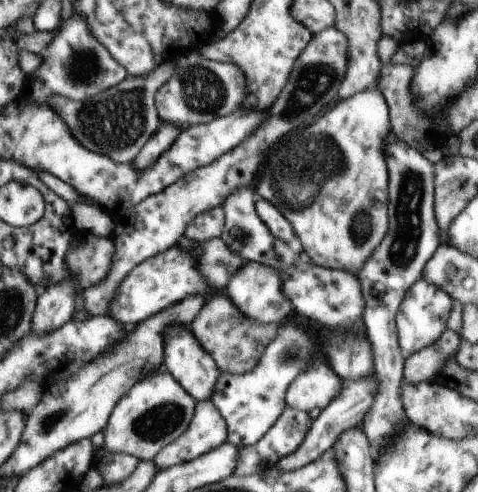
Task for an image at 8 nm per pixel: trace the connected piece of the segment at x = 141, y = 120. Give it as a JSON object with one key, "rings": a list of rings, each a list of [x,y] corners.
{"rings":[[[162,63],[149,75],[127,76],[112,88],[92,95],[85,101],[75,101],[62,95],[52,95],[47,103],[69,125],[73,135],[87,149],[110,156],[118,163],[132,163],[162,123],[155,105],[155,94],[172,76],[174,69],[174,63]]]}

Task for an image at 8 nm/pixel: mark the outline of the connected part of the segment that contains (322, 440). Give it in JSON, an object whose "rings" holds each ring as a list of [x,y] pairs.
{"rings":[[[366,378],[366,380],[360,380],[360,382],[356,382],[356,380],[346,380],[342,394],[332,400],[330,406],[328,406],[328,410],[324,410],[324,412],[314,420],[314,424],[312,424],[312,428],[310,428],[310,434],[306,436],[293,453],[281,458],[275,464],[274,468],[283,473],[289,473],[290,471],[298,470],[314,462],[317,458],[320,458],[321,454],[324,454],[328,449],[332,449],[341,434],[344,434],[347,430],[363,422],[368,408],[370,408],[372,402],[374,402],[376,386],[378,386],[378,384],[376,384],[374,378]]]}

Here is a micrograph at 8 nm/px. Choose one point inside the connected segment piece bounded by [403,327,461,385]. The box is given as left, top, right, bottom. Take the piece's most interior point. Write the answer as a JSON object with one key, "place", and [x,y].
{"place":[424,366]}

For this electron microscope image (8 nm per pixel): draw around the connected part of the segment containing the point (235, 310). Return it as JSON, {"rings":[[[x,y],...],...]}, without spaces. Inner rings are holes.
{"rings":[[[214,296],[206,303],[200,314],[188,328],[192,336],[209,352],[221,371],[243,375],[256,368],[267,345],[277,335],[277,324],[263,325],[242,314],[240,309],[226,296]]]}

